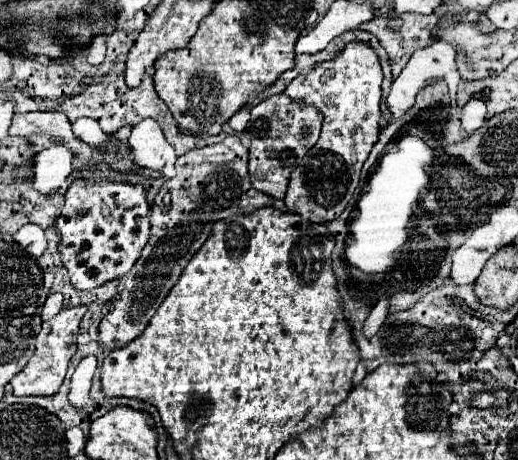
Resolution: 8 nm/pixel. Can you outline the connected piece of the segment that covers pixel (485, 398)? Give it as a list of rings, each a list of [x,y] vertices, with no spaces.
[[[490,391],[478,393],[478,395],[470,401],[470,407],[476,407],[476,409],[488,409],[488,407],[494,407],[494,395],[492,395]]]

